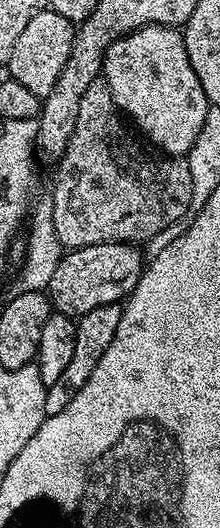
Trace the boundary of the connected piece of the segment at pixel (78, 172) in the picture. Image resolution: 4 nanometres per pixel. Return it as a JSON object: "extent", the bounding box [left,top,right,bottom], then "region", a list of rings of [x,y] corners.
{"extent":[49,79,193,250],"region":[[[100,79],[89,83],[77,107],[77,123],[73,126],[69,147],[65,147],[54,166],[55,190],[51,193],[49,212],[64,250],[114,241],[145,243],[153,235],[165,231],[165,227],[180,224],[189,214],[189,203],[193,199],[193,175],[189,175],[189,163],[183,157],[146,153],[127,134],[122,120],[106,81]]]}

